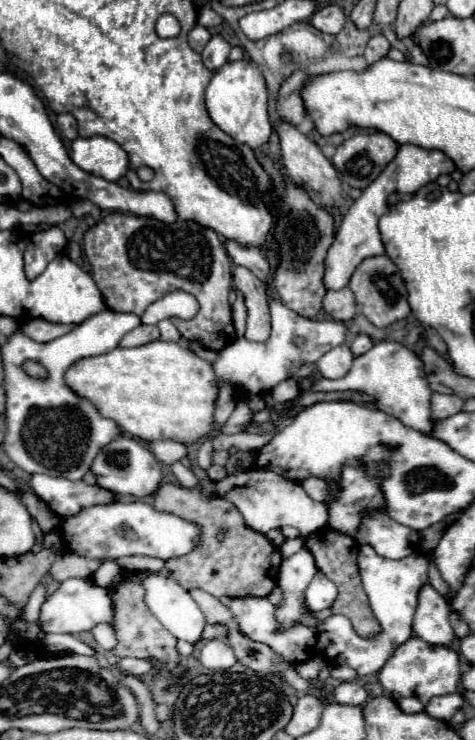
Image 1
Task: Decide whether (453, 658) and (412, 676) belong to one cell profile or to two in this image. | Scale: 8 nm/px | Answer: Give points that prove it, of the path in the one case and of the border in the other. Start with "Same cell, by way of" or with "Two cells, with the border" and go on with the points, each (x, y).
Same cell, by way of (418, 676)

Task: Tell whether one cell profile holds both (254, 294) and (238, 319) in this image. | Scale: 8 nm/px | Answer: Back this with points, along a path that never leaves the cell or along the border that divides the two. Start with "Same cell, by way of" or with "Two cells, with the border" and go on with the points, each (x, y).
Two cells, with the border (237, 292), (241, 292), (243, 294), (244, 302), (247, 308), (246, 333), (244, 334), (244, 336)

